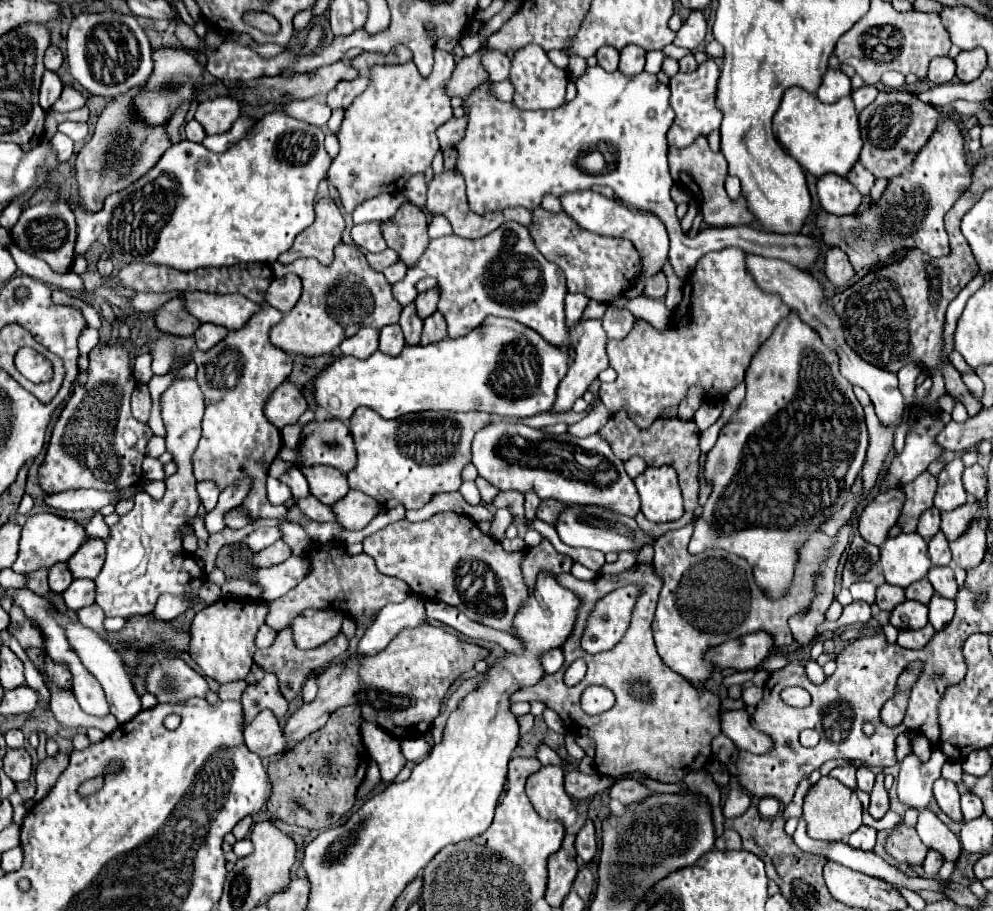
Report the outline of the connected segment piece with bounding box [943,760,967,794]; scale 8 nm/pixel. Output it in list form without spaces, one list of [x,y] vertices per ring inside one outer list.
[[[947,760],[947,762],[945,762],[943,778],[957,782],[957,784],[959,784],[959,792],[963,794],[963,792],[967,792],[967,788],[961,784],[961,772],[963,772],[963,770],[961,770],[961,764],[959,764],[959,762],[953,762],[953,760]]]

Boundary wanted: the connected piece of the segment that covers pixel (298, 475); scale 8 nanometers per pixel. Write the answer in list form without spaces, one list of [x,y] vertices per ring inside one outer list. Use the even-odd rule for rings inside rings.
[[[291,468],[291,470],[289,470],[287,474],[283,474],[279,480],[285,482],[285,484],[291,488],[291,492],[293,492],[295,498],[305,498],[305,496],[311,494],[311,492],[309,492],[309,486],[307,486],[307,480],[305,480],[305,476],[303,476],[303,472],[301,472],[299,468]]]

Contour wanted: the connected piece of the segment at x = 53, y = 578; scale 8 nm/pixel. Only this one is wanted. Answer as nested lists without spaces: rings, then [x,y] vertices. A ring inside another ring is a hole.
[[[53,564],[53,568],[49,568],[49,588],[57,594],[61,594],[63,590],[69,588],[69,584],[73,582],[73,576],[67,568],[67,564]]]

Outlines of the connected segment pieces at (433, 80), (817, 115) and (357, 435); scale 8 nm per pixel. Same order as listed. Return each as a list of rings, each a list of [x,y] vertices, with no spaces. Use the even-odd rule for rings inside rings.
[[[435,50],[435,66],[429,78],[423,78],[413,62],[375,66],[371,70],[371,84],[345,110],[345,120],[337,132],[341,150],[327,176],[337,186],[347,214],[373,196],[401,192],[413,174],[427,172],[433,156],[439,152],[435,130],[453,116],[451,98],[445,92],[453,68],[453,54]]]
[[[827,70],[817,90],[817,96],[801,88],[789,88],[783,94],[781,106],[773,116],[773,132],[779,144],[807,172],[811,172],[817,178],[821,178],[823,174],[847,176],[853,164],[857,164],[859,160],[863,140],[857,122],[857,112],[849,94],[851,94],[851,80],[841,70]],[[823,102],[833,102],[833,104],[823,104]]]
[[[357,408],[349,430],[357,448],[357,466],[347,474],[349,486],[375,498],[379,504],[427,504],[437,492],[459,490],[461,470],[471,462],[473,436],[489,424],[485,412],[425,412],[423,418],[407,416],[385,420],[371,408]]]

